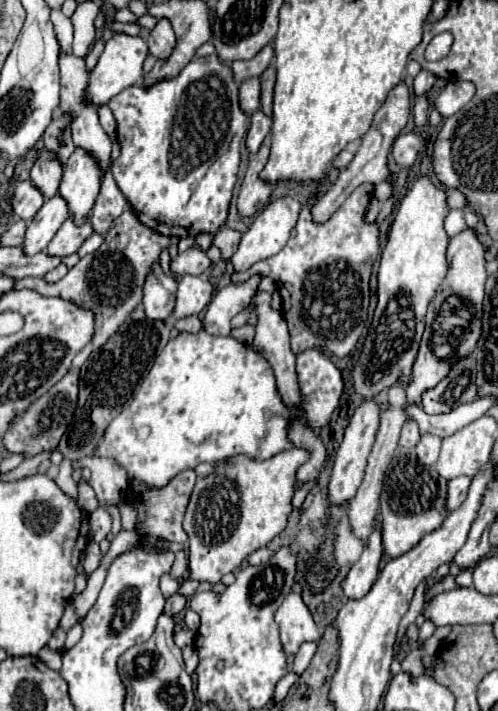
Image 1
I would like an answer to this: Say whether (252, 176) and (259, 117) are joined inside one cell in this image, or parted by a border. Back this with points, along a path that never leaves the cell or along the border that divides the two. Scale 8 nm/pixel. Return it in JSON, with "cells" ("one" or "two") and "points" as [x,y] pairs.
{"cells":"two","points":[[250,156],[254,155],[260,149],[260,146],[264,143],[266,136],[270,134]]}

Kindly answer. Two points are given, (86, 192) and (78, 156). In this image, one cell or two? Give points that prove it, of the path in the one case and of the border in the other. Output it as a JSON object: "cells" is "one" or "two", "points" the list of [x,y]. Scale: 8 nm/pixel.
{"cells":"one","points":[[81,174]]}

